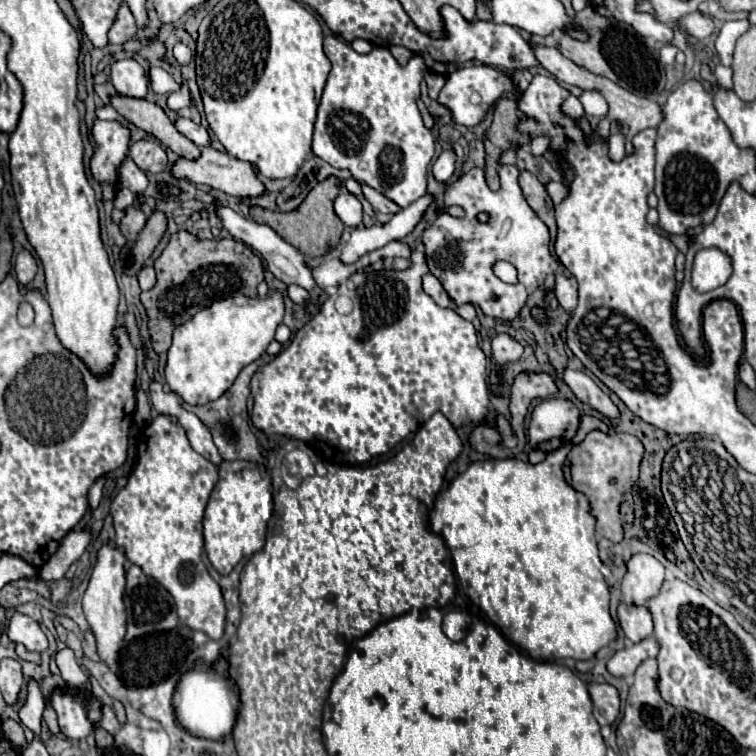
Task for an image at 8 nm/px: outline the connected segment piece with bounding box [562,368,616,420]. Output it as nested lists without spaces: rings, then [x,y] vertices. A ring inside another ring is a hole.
[[[566,368],[562,374],[564,382],[568,384],[568,388],[576,394],[576,398],[584,404],[588,404],[590,408],[598,410],[602,416],[606,418],[616,418],[616,406],[612,404],[612,400],[608,398],[608,394],[604,394],[598,384],[584,372],[578,370],[570,370]]]

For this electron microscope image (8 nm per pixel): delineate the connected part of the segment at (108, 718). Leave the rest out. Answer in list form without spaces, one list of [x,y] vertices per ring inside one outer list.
[[[102,706],[102,728],[104,730],[108,730],[110,734],[116,734],[118,732],[118,728],[120,728],[120,722],[118,722],[118,718],[116,718],[116,714],[114,714],[114,710],[110,708],[110,706]]]

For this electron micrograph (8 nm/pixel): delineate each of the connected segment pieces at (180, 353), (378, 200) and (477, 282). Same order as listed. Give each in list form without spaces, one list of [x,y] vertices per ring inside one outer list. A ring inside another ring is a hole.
[[[272,292],[266,298],[232,296],[216,300],[212,306],[196,312],[188,322],[174,330],[174,340],[168,350],[166,382],[184,402],[208,404],[218,400],[236,380],[240,370],[260,358],[274,340],[276,328],[284,318],[284,296]]]
[[[362,184],[362,194],[372,204],[372,208],[376,212],[384,212],[384,214],[396,214],[396,212],[400,212],[400,208],[392,200],[388,200],[384,194],[380,194],[378,190],[374,190],[374,188],[366,186],[366,184]]]
[[[500,166],[498,176],[500,176],[500,190],[492,192],[484,180],[484,170],[472,168],[466,174],[462,174],[456,182],[446,186],[444,194],[444,204],[460,204],[466,210],[464,218],[452,218],[448,214],[442,214],[430,224],[428,230],[424,230],[424,248],[426,248],[426,260],[430,272],[442,282],[444,290],[448,296],[456,302],[456,306],[462,304],[472,304],[478,306],[486,316],[502,322],[512,322],[522,306],[528,302],[528,298],[542,286],[548,274],[556,272],[560,266],[558,258],[552,256],[550,252],[550,232],[546,225],[539,219],[536,213],[528,206],[524,200],[520,186],[518,186],[518,174],[520,170],[516,166]],[[478,214],[488,214],[488,222],[480,222]],[[498,260],[506,260],[516,266],[518,270],[518,282],[516,284],[506,284],[502,282],[494,272],[492,266]]]

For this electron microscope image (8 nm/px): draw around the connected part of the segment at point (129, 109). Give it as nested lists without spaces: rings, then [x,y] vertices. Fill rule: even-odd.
[[[114,96],[112,106],[126,120],[146,130],[148,134],[152,134],[156,140],[160,140],[166,148],[174,150],[176,154],[188,160],[194,160],[196,156],[200,156],[200,148],[196,148],[196,144],[192,144],[186,136],[180,136],[180,132],[176,132],[174,124],[170,122],[170,118],[164,114],[164,110],[158,104],[148,102],[148,100],[132,100],[126,96]]]

